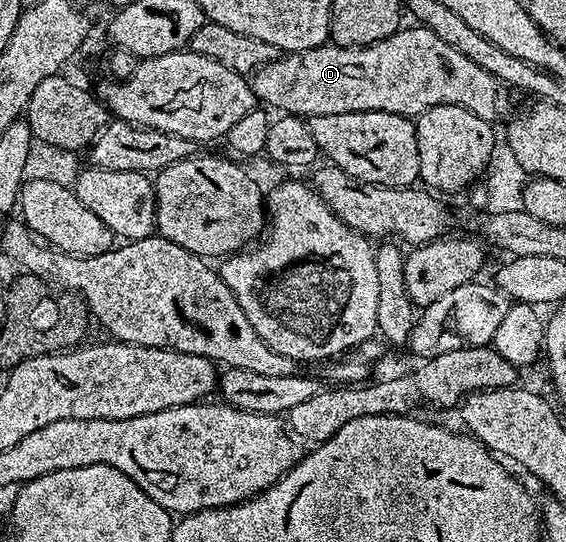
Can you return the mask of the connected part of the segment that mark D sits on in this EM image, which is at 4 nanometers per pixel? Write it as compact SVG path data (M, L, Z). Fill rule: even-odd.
M421 25L412 27L411 31L399 29L395 35L384 37L384 41L376 41L367 47L323 45L316 49L283 54L275 63L262 67L254 74L254 96L259 104L275 112L299 117L353 111L383 111L417 117L436 105L456 105L476 113L476 117L480 117L485 123L494 125L497 124L497 119L505 120L511 114L510 87L488 70L476 65L476 62L469 60L459 50L445 44L428 28Z

